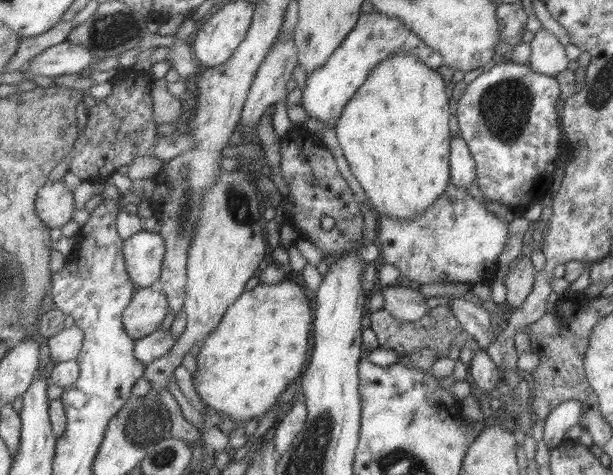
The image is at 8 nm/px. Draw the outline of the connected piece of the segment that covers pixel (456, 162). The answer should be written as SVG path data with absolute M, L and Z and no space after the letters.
M458 134L450 137L449 169L451 182L456 188L465 190L471 181L476 179L473 158L465 140Z

